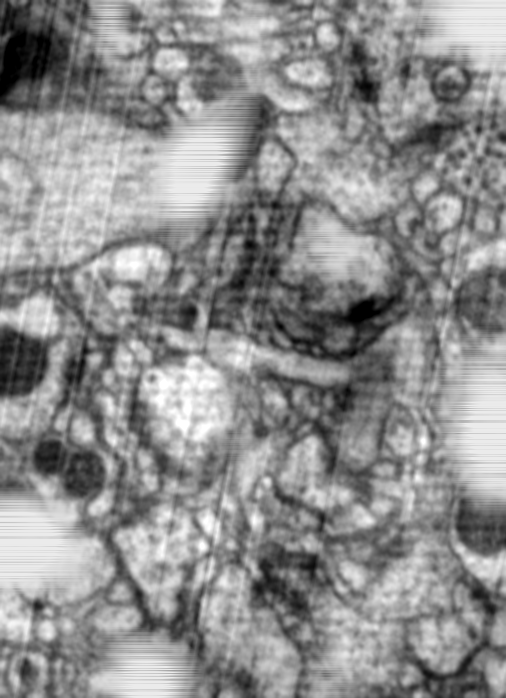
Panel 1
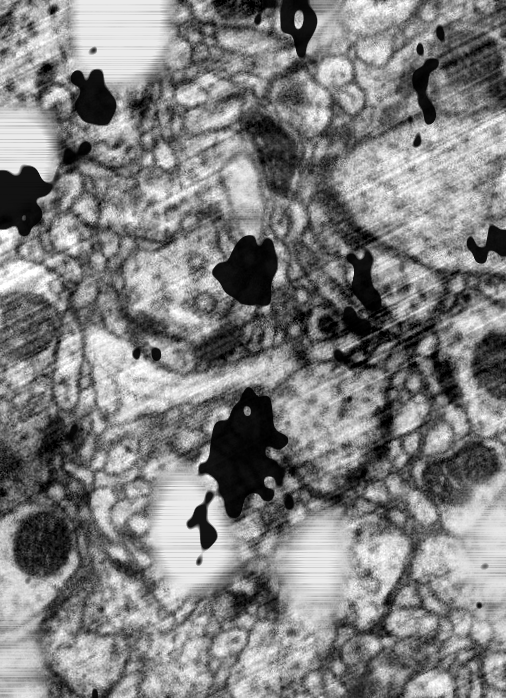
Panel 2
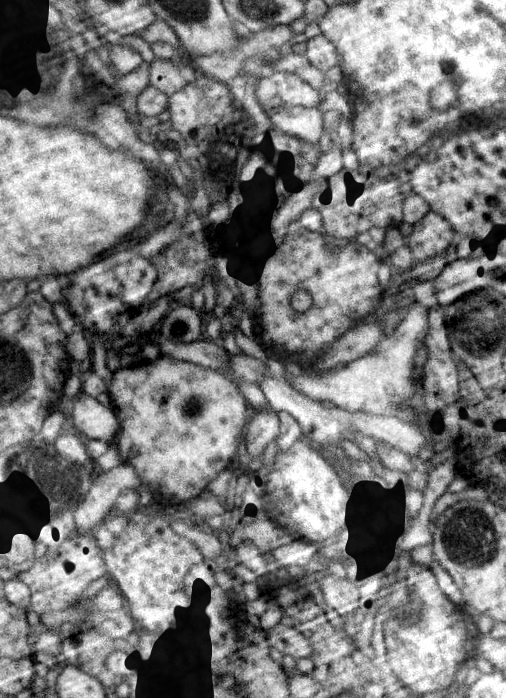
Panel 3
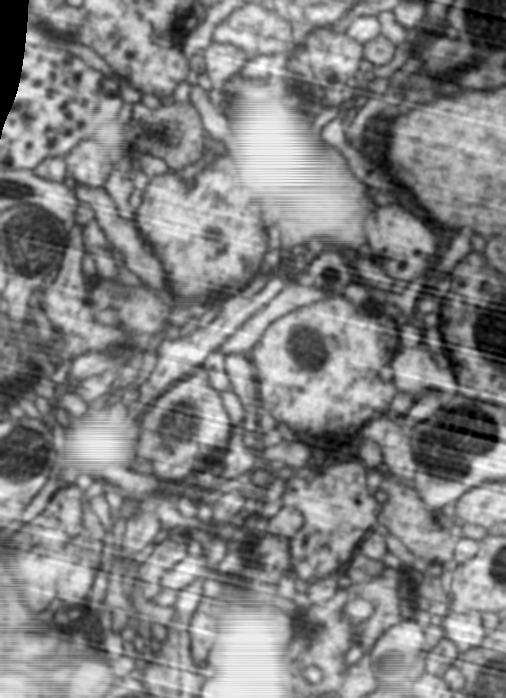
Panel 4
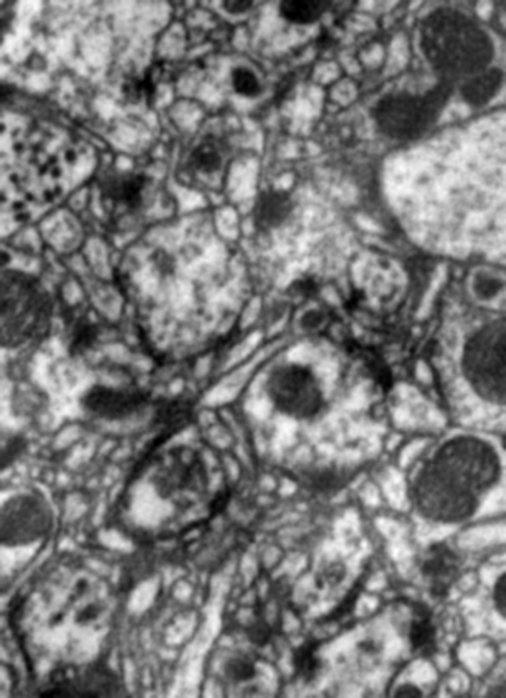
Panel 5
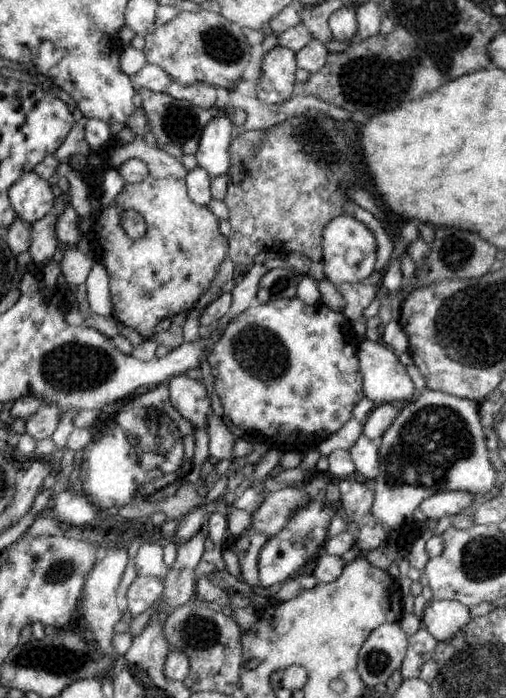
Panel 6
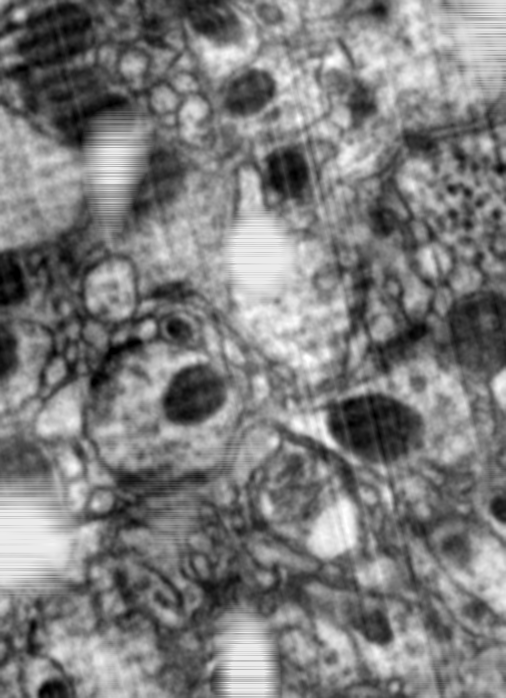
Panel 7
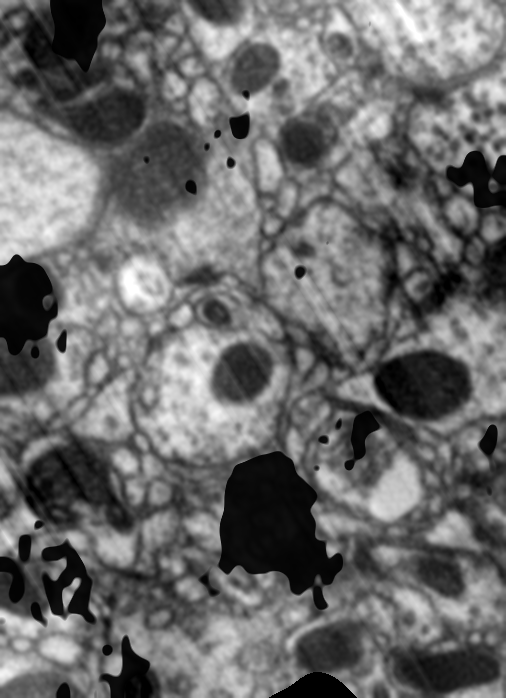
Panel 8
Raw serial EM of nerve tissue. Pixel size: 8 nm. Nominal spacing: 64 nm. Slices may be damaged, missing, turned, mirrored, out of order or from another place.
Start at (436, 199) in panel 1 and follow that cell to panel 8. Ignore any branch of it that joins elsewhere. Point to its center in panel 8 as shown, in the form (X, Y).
(462, 215)

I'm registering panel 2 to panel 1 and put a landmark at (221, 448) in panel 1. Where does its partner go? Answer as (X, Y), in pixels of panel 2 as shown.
(302, 459)

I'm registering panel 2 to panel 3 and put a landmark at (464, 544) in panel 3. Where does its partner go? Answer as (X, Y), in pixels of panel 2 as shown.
(47, 549)

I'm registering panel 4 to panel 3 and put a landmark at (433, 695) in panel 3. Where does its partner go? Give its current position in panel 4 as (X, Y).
(43, 614)

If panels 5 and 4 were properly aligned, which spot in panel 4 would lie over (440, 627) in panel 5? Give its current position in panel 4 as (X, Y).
(432, 593)

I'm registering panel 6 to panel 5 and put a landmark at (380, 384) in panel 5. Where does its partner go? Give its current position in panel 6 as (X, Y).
(350, 349)

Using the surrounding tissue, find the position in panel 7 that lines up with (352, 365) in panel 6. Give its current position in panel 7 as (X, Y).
(98, 402)

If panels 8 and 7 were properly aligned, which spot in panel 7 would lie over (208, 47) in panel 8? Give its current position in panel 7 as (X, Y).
(205, 66)

